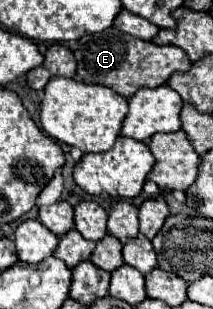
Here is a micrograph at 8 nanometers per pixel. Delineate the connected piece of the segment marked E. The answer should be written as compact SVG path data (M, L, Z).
M109 27L97 35L85 35L75 43L75 59L77 59L77 77L85 83L97 83L113 89L115 93L129 99L141 87L159 87L169 81L169 77L177 71L185 73L191 69L191 61L175 45L155 45L153 41L143 41L123 31Z

